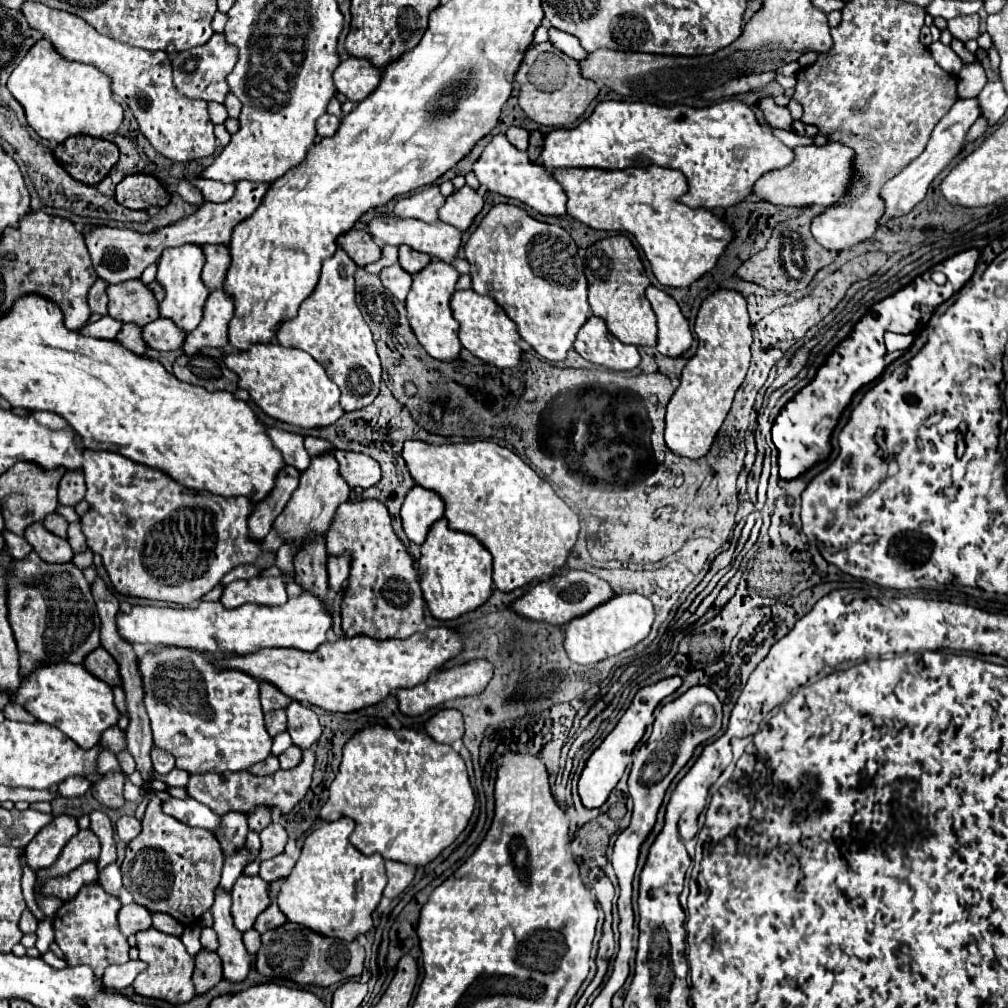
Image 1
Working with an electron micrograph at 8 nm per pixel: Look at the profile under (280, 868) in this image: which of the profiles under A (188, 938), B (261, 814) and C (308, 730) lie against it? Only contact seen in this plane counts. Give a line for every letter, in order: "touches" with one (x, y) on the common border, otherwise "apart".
A: apart
B: apart
C: apart

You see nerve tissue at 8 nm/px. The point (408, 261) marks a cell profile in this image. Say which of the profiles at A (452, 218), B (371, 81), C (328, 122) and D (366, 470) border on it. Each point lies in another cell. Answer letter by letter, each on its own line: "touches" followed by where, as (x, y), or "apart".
A: apart
B: apart
C: apart
D: apart

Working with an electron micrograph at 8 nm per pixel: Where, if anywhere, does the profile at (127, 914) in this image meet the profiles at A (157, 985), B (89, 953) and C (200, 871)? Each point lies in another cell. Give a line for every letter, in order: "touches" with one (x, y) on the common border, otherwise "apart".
A: touches (143, 930)
B: touches (118, 922)
C: touches (143, 906)

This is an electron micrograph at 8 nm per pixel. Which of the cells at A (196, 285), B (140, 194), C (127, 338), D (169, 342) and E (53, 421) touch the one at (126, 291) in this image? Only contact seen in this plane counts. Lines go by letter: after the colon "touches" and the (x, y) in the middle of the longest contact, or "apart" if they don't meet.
A: touches (158, 309)
B: apart
C: touches (134, 324)
D: touches (149, 322)
E: apart

